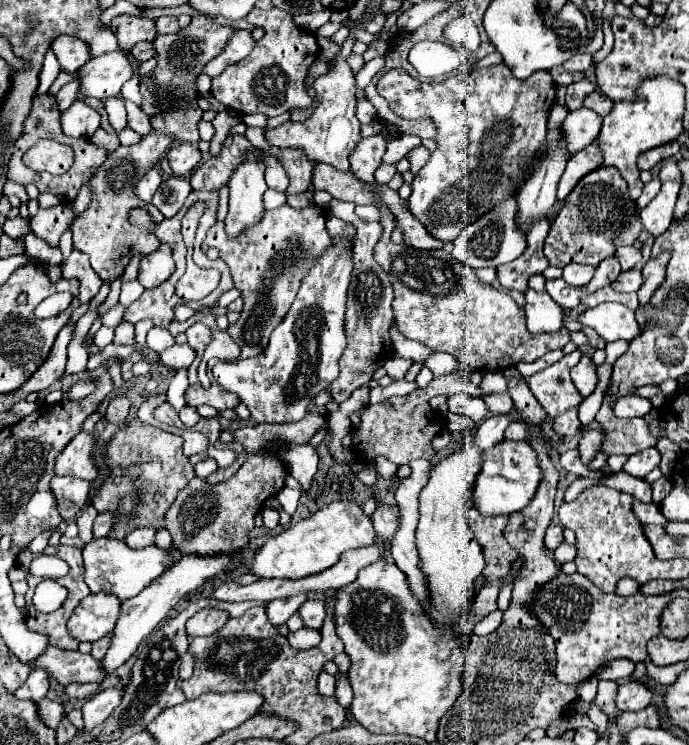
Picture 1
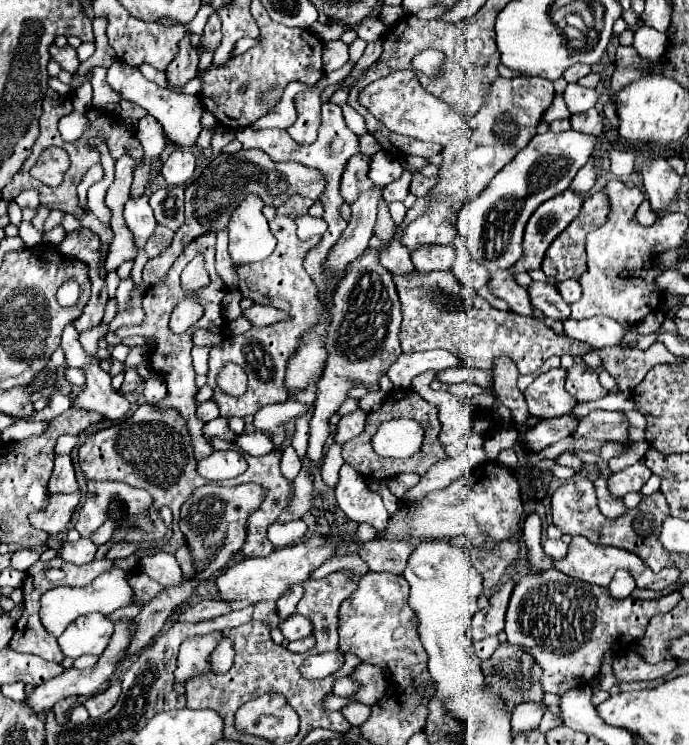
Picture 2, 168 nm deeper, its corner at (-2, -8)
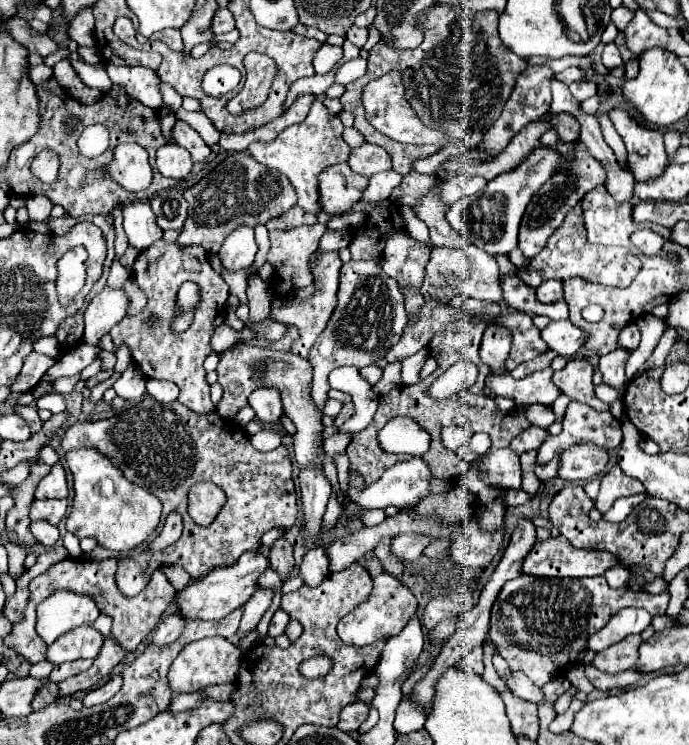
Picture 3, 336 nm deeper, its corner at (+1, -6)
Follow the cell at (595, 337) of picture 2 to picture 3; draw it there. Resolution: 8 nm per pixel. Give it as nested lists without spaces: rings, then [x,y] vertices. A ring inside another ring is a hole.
[[[571,320],[549,322],[549,326],[543,328],[541,334],[547,346],[561,356],[573,356],[587,342],[589,336],[589,332],[583,332]]]

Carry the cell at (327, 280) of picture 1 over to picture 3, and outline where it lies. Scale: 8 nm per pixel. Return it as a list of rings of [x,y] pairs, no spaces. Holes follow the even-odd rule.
[[[383,172],[383,174],[375,174],[369,178],[369,186],[365,188],[361,202],[363,204],[377,204],[381,200],[387,200],[391,196],[391,190],[401,182],[401,174],[397,172]]]

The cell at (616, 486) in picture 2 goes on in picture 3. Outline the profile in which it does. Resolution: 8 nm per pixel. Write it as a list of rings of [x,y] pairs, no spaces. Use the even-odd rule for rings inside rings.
[[[617,464],[603,476],[601,480],[601,490],[599,496],[595,500],[595,508],[601,512],[607,512],[611,508],[611,504],[615,502],[615,498],[619,496],[631,496],[631,494],[639,494],[643,492],[645,486],[643,482],[639,482],[637,478],[627,476]]]

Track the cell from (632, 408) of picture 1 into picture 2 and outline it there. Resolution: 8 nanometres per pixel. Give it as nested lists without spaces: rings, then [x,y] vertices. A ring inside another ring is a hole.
[[[594,410],[580,418],[572,432],[574,452],[596,452],[604,442],[630,442],[628,422],[622,412]]]

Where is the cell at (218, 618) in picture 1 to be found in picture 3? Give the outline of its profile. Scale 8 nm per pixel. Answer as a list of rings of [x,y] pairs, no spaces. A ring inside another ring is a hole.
[[[221,636],[191,642],[179,652],[179,656],[169,668],[169,674],[167,674],[169,688],[175,694],[181,694],[181,692],[197,692],[211,684],[231,684],[235,682],[241,658],[243,658],[243,652],[235,644],[231,644],[227,638],[221,638]]]

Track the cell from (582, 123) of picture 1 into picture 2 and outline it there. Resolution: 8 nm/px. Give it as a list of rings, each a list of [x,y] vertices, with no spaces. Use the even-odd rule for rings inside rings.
[[[574,130],[534,136],[528,146],[492,178],[490,186],[486,186],[478,198],[462,204],[458,210],[456,230],[464,238],[472,260],[486,266],[488,272],[514,266],[522,256],[522,234],[528,218],[546,198],[552,198],[570,186],[576,172],[590,160],[594,146],[594,136]]]

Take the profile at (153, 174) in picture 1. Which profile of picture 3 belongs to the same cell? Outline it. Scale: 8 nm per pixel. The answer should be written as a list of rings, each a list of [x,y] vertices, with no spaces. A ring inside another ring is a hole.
[[[147,200],[131,202],[123,208],[123,228],[129,238],[129,244],[137,250],[149,248],[153,242],[161,240],[163,230],[155,222],[155,214],[151,212],[151,206]]]

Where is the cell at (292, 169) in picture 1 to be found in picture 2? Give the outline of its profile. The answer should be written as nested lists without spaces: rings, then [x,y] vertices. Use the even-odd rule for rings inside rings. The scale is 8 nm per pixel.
[[[292,196],[284,206],[276,208],[278,216],[288,216],[288,218],[298,218],[308,214],[308,208],[314,204],[314,200],[304,198],[304,196]]]

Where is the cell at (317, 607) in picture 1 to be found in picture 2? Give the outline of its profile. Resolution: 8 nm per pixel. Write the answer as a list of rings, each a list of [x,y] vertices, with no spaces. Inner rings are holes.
[[[292,614],[290,618],[286,618],[284,622],[280,622],[280,632],[286,640],[300,640],[304,636],[312,634],[312,624],[308,618],[300,616],[300,614]]]

